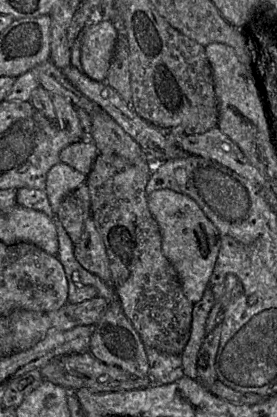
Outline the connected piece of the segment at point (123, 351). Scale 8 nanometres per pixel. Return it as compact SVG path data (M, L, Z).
M116 298L101 318L93 325L94 330L87 352L108 366L116 366L137 377L147 376L149 369L145 344L129 319L125 316L120 302Z

